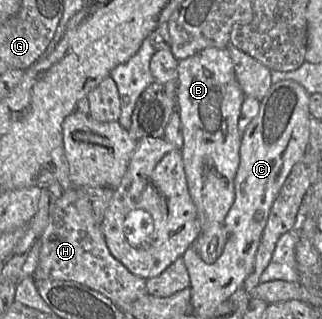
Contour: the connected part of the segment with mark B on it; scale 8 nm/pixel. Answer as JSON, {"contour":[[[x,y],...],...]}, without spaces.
{"contour":[[[206,48],[178,61],[176,108],[183,135],[180,152],[199,220],[199,234],[193,245],[202,260],[212,264],[222,254],[227,241],[225,218],[235,200],[234,180],[241,145],[238,121],[246,95],[236,79],[228,48]]]}

